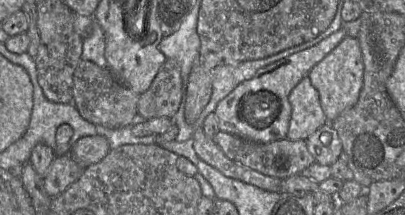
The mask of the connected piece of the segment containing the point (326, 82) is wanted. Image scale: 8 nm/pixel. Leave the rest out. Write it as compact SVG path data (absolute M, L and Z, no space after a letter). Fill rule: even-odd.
M346 36L324 59L309 72L308 78L318 91L321 107L327 123L332 122L343 111L354 106L363 85L364 65L357 38Z

